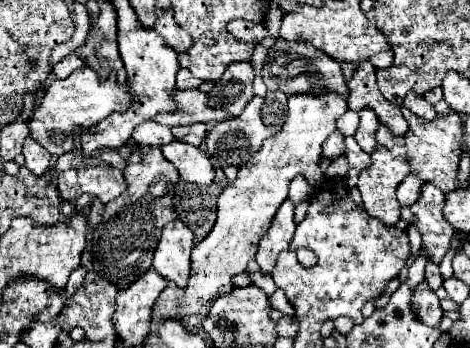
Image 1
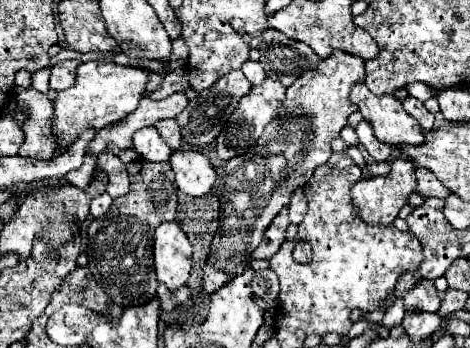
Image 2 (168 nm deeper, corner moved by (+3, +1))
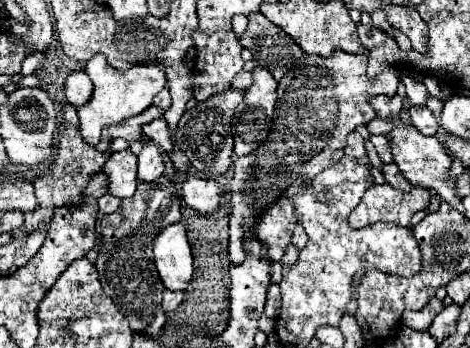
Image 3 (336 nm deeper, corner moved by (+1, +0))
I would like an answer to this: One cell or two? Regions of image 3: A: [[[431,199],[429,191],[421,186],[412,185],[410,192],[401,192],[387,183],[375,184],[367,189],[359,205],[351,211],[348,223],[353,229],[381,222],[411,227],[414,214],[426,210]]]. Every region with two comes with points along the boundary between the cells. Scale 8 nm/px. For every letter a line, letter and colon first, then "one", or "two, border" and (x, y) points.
A: one

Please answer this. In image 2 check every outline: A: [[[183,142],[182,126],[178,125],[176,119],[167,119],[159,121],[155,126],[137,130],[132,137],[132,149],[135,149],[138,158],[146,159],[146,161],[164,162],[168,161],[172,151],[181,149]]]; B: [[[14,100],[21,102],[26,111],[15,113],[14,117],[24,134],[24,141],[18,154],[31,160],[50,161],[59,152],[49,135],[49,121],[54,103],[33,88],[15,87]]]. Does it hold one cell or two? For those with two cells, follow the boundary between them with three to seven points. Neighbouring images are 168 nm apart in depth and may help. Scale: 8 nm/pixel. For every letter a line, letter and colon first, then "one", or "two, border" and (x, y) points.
A: two, border (155, 126), (158, 134), (172, 150)
B: one

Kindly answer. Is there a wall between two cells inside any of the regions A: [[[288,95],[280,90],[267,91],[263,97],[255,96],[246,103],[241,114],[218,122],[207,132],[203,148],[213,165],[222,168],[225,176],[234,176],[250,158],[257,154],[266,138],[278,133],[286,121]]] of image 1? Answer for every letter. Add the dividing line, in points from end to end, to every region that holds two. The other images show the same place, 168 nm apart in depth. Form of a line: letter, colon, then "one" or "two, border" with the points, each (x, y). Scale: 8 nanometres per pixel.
A: one

